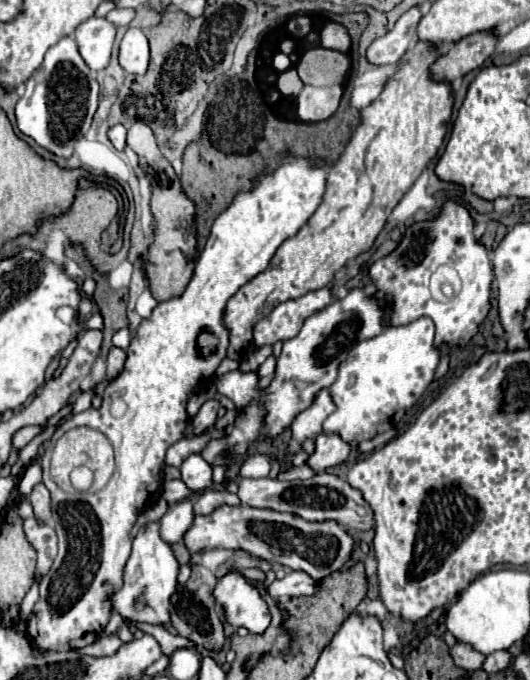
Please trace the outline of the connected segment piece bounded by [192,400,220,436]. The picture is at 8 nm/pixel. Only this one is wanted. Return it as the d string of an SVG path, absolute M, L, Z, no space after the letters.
M208 400L196 418L192 418L192 424L194 424L194 436L198 436L200 432L204 432L208 426L214 426L216 422L216 412L220 408L220 402L218 400Z

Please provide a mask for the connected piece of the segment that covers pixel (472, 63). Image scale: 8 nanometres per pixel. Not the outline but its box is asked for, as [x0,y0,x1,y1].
[432,30,498,82]

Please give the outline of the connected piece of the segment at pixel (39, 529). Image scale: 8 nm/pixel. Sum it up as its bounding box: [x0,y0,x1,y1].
[24,518,56,580]

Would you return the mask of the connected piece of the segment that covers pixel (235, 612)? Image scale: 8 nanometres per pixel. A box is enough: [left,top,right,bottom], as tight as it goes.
[216,572,270,634]

